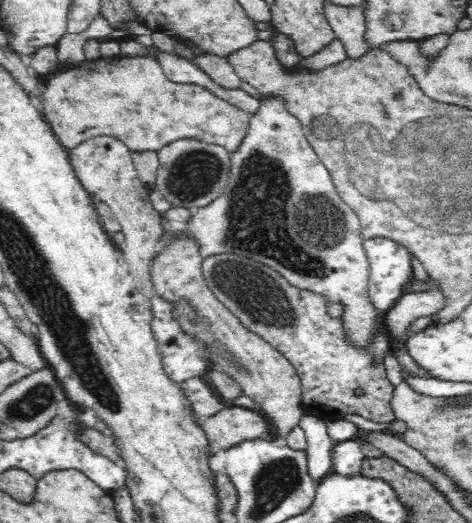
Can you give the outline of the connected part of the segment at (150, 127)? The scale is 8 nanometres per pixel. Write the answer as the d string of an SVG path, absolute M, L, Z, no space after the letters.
M152 46L144 49L151 51L150 55L128 57L120 54L95 60L86 59L79 62L78 67L72 66L46 79L41 97L44 104L43 118L48 121L60 143L69 150L91 137L106 136L122 140L132 152L157 152L172 141L193 137L204 143L220 145L231 154L236 151L246 137L251 114L216 97L200 85L170 81L155 58L158 48Z

